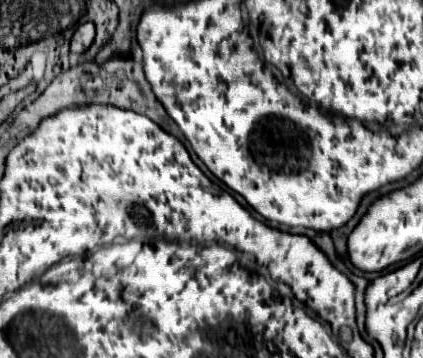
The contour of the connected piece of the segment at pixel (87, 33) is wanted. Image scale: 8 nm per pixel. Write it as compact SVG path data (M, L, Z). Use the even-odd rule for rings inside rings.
M83 24L71 38L71 52L83 54L95 40L95 26L93 24Z

